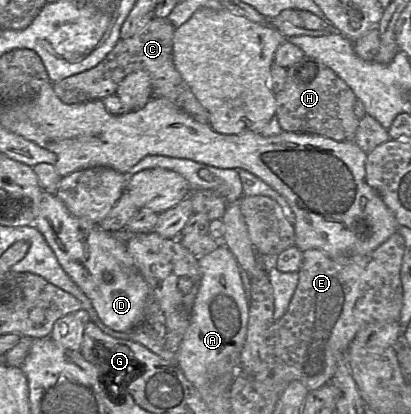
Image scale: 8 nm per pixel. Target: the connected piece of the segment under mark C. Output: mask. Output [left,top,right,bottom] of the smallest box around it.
[53,17,209,124]

